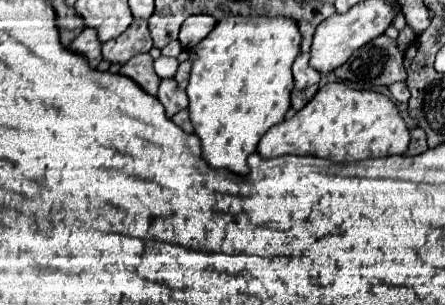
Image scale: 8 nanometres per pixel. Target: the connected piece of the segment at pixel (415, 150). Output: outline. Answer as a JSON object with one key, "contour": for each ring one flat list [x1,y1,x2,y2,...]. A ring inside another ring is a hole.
{"contour":[[414,127,414,129,410,129,410,135,412,135,412,141,410,141,410,147,408,147,408,151,406,151,404,155,418,155,418,153,424,153,424,151,428,149,424,131,422,131,420,127]]}

